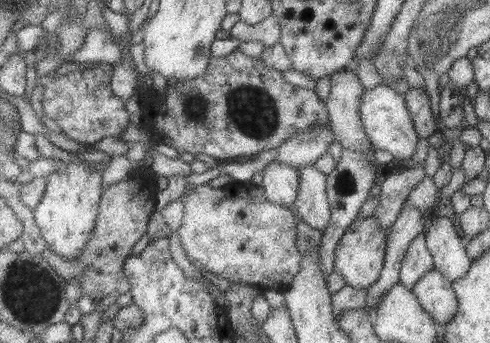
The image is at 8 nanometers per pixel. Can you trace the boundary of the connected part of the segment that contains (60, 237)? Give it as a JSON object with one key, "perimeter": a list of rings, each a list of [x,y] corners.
{"perimeter":[[[82,159],[78,161],[90,165],[90,169],[86,165],[63,164],[56,169],[56,172],[44,176],[45,191],[33,211],[36,226],[46,246],[64,260],[75,258],[86,246],[98,215],[101,194],[104,192],[100,186],[101,173],[91,169],[91,162]]]}

